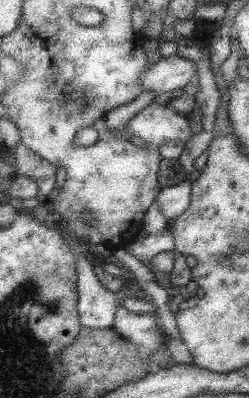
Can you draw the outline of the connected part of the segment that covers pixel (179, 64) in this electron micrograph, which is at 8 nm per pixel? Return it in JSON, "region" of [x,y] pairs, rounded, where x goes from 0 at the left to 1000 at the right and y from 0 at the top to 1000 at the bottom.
{"region":[[[687,138],[622,161],[590,161],[558,191],[558,214],[566,226],[594,224],[622,241],[655,231],[723,231],[775,201],[783,186],[795,186],[791,163],[775,153]]]}

